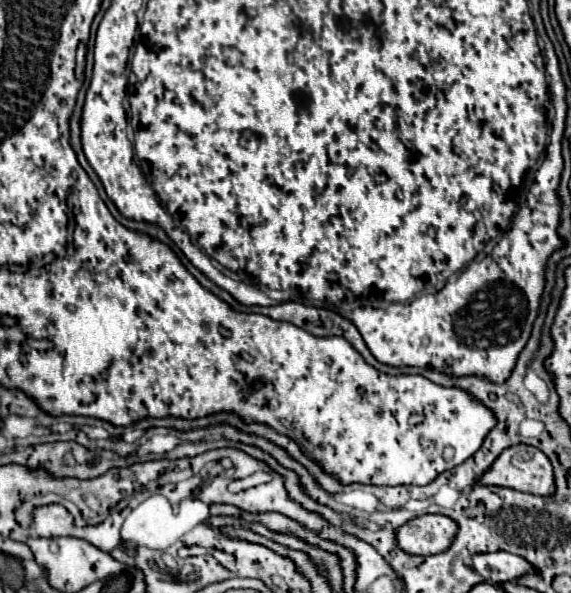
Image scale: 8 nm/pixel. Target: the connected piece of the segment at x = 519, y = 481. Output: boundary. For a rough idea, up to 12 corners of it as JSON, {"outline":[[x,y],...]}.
{"outline":[[524,443],[504,449],[478,483],[548,497],[548,457]]}

